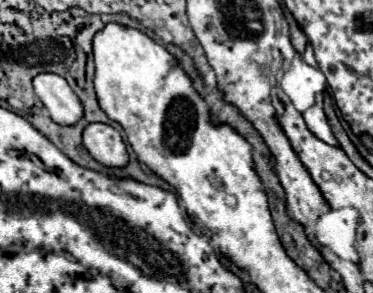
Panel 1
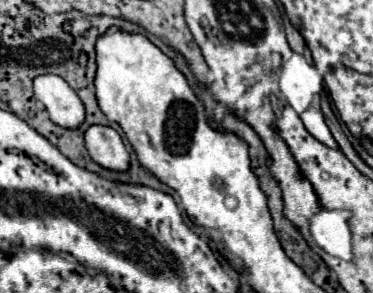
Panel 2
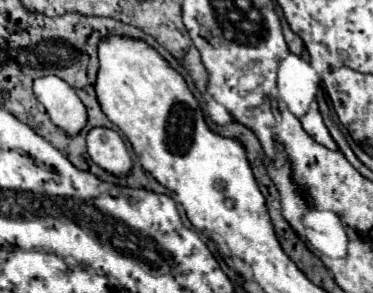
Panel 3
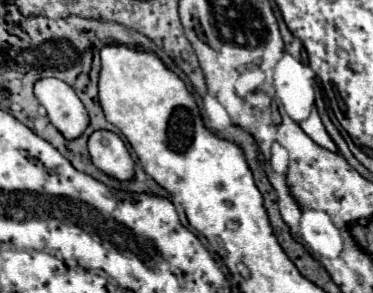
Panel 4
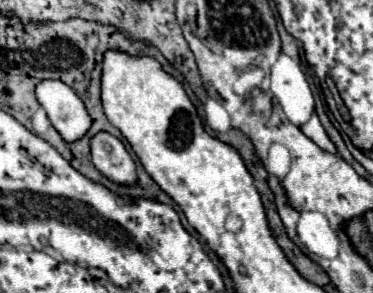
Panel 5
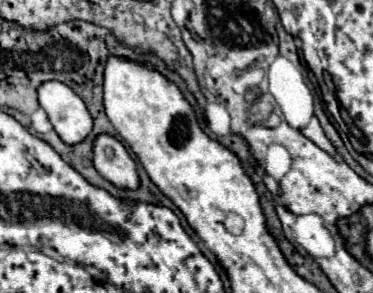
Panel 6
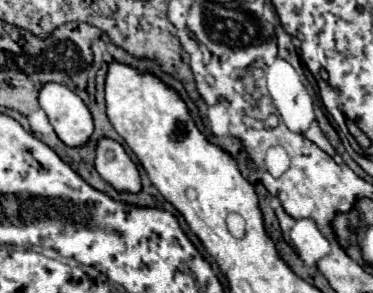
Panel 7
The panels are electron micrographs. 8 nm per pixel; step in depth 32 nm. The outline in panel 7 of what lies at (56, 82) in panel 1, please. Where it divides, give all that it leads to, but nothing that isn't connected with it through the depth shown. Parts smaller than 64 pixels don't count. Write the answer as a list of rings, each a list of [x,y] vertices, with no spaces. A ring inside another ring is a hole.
[[[46,84],[40,90],[40,108],[46,112],[58,138],[66,146],[78,148],[90,140],[94,132],[92,114],[80,96],[64,84]]]

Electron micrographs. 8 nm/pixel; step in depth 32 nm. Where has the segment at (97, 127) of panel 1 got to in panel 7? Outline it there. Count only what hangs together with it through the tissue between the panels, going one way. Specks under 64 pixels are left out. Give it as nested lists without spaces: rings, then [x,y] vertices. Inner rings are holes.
[[[102,138],[98,142],[96,170],[118,192],[138,194],[142,190],[136,164],[126,154],[126,150],[110,138]]]

